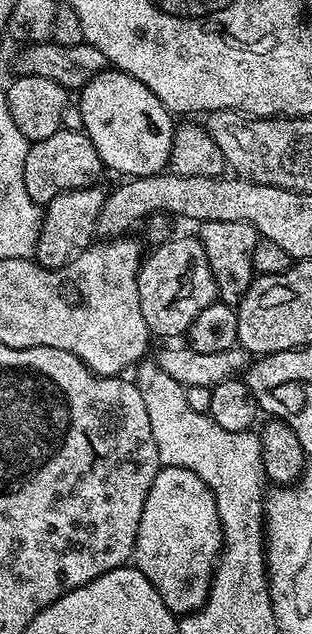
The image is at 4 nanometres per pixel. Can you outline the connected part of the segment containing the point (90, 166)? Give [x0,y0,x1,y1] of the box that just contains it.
[23,127,103,207]

